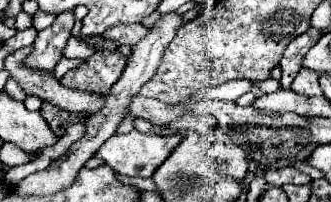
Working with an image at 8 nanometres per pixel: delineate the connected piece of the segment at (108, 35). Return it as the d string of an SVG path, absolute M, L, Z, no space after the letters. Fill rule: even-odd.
M131 23L131 25L115 25L115 27L109 27L101 37L103 39L113 39L117 41L119 45L129 45L129 47L135 47L139 39L143 39L147 35L149 29L145 29L141 23Z

